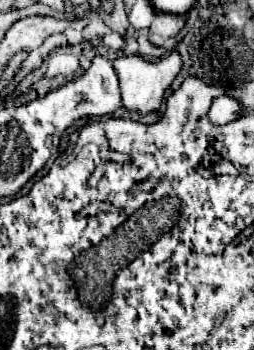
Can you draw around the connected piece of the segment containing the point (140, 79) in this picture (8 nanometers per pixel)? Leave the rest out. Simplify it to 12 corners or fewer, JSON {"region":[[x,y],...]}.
{"region":[[177,50],[159,60],[113,60],[123,106],[147,114],[161,106],[181,70]]}

